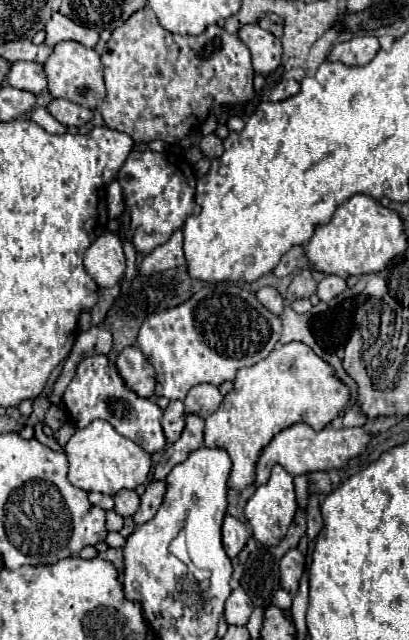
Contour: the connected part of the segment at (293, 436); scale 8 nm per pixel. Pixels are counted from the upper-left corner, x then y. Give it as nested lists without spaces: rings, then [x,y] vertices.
[[[297,423],[287,429],[283,429],[279,435],[271,439],[271,443],[263,449],[259,461],[257,461],[257,485],[265,483],[269,479],[271,467],[275,463],[283,465],[283,469],[291,475],[303,475],[303,473],[313,473],[313,471],[331,471],[331,469],[341,469],[345,467],[353,457],[359,457],[369,441],[373,439],[373,433],[369,433],[365,427],[353,427],[353,429],[321,429],[313,431],[307,423]]]

